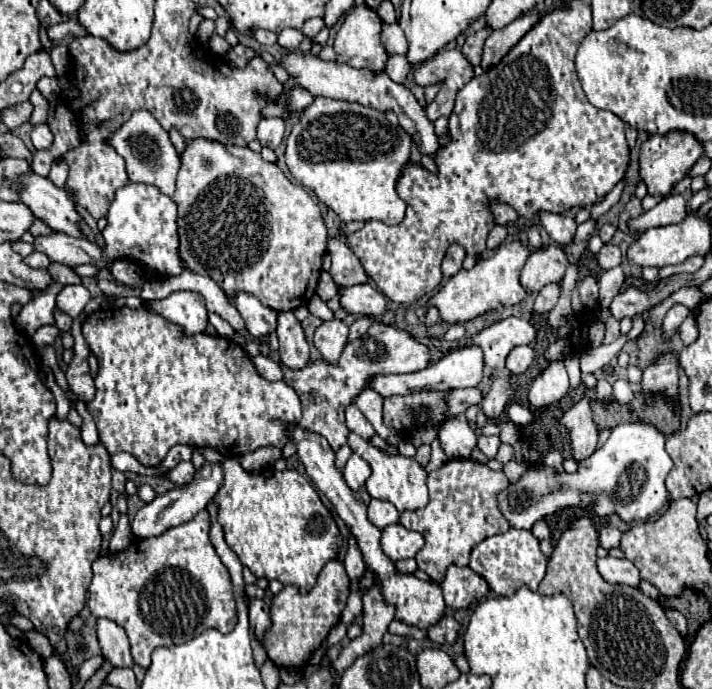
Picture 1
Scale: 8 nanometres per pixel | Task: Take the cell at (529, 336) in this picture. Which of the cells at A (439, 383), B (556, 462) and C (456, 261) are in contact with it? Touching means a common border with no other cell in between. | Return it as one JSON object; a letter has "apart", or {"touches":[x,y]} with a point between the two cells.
{"A":{"touches":[482,351]},"B":"apart","C":"apart"}

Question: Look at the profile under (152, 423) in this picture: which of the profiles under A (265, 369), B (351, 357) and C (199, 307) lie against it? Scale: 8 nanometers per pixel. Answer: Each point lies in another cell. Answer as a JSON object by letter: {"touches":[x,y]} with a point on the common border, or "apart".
{"A":{"touches":[260,374]},"B":{"touches":[298,397]},"C":{"touches":[172,322]}}

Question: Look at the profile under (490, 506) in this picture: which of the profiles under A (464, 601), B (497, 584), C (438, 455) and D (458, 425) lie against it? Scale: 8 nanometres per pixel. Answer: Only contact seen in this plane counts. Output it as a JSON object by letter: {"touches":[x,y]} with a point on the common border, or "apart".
{"A":{"touches":[447,568]},"B":{"touches":[483,540]},"C":{"touches":[439,466]},"D":{"touches":[458,458]}}

